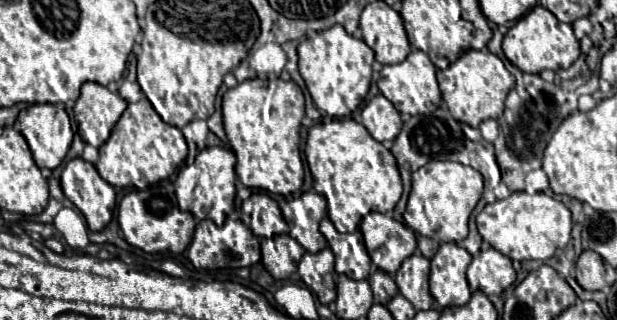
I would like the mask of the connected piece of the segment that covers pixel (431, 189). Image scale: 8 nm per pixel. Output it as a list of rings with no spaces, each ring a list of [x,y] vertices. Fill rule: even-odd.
[[[429,161],[413,173],[413,189],[409,193],[403,219],[415,233],[437,239],[441,243],[459,243],[467,237],[467,221],[483,195],[483,177],[473,167],[453,161]]]

